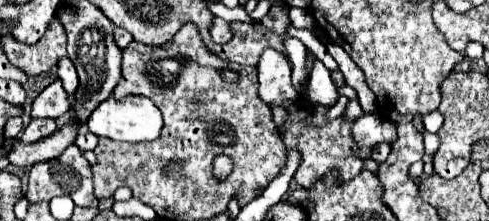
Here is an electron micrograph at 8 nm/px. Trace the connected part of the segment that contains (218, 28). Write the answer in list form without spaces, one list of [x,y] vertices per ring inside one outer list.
[[[215,19],[213,25],[211,25],[211,37],[213,37],[213,41],[217,41],[217,43],[229,41],[229,37],[231,37],[229,23],[223,21],[223,19]]]

